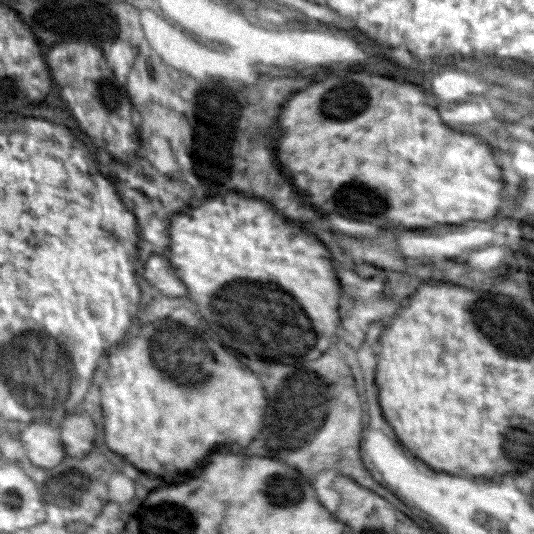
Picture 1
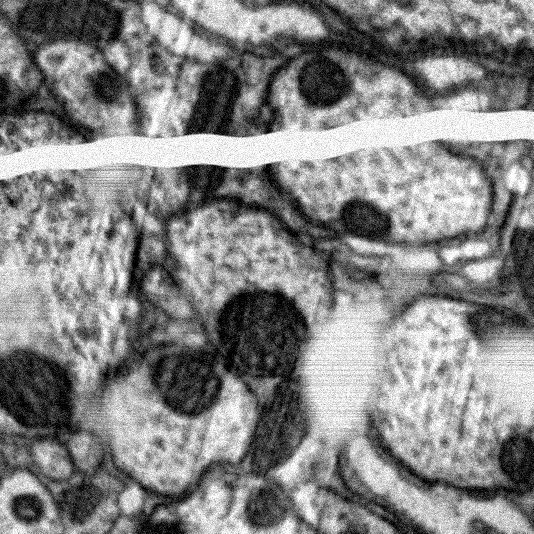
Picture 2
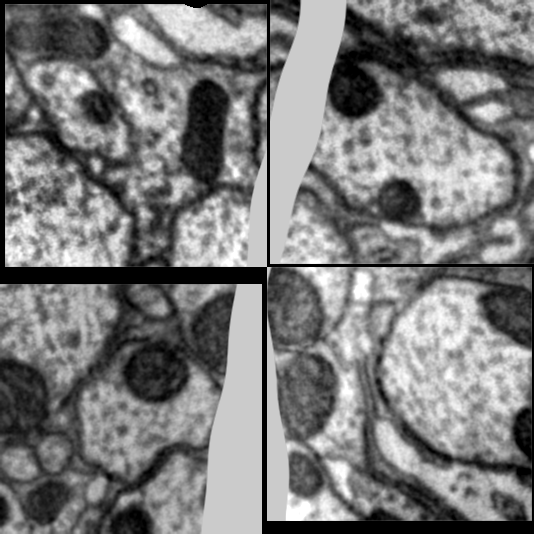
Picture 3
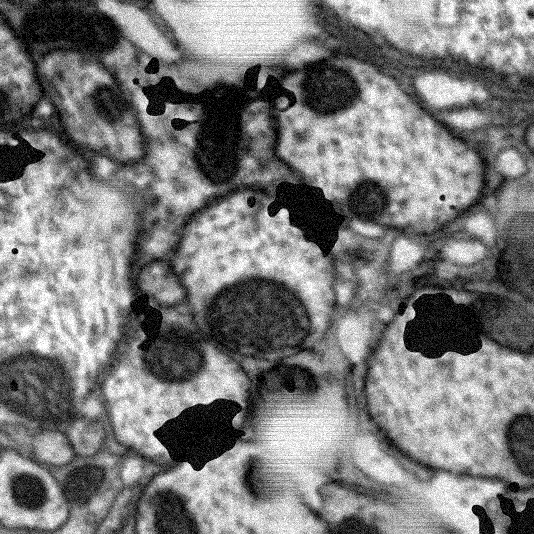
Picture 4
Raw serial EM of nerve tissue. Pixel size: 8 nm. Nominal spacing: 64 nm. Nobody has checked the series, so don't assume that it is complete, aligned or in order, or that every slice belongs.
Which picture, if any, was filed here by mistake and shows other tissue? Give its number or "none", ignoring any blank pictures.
none

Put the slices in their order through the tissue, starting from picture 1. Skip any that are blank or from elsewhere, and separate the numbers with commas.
1, 2, 3, 4

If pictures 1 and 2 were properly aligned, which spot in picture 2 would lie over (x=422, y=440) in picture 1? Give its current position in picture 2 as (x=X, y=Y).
(x=414, y=447)

